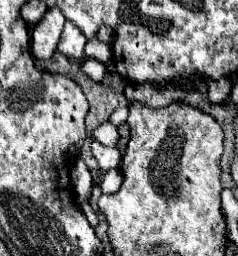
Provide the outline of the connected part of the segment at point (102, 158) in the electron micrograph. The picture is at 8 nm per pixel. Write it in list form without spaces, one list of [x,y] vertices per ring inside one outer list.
[[[91,145],[91,151],[93,151],[93,157],[97,159],[101,169],[109,171],[109,169],[119,167],[119,159],[121,159],[119,151],[105,151],[103,145]]]

